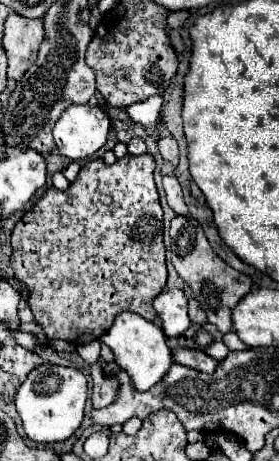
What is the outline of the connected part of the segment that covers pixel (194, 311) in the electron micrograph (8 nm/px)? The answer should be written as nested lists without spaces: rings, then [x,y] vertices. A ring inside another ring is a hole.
[[[189,297],[189,319],[191,319],[191,323],[199,323],[199,325],[207,321],[205,311],[201,311],[199,303],[193,297]]]

